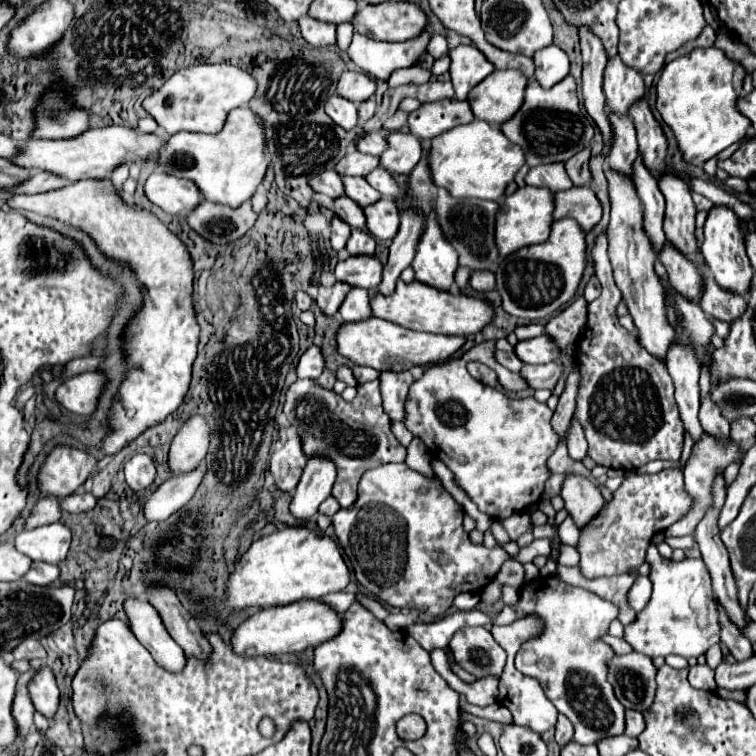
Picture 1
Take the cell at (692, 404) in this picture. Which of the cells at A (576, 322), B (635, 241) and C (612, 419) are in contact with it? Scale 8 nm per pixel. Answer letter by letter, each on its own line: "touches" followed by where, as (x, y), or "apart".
A: apart
B: touches (667, 349)
C: touches (674, 397)

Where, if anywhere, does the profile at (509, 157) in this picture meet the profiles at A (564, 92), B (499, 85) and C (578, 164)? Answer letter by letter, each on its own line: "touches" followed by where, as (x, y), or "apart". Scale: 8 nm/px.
A: touches (514, 143)
B: touches (487, 122)
C: apart

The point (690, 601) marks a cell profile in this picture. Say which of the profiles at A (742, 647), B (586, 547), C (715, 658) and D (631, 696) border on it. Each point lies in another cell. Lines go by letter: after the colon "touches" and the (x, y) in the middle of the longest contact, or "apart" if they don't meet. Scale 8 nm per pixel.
A: touches (718, 620)
B: touches (646, 551)
C: touches (711, 646)
D: touches (643, 654)

